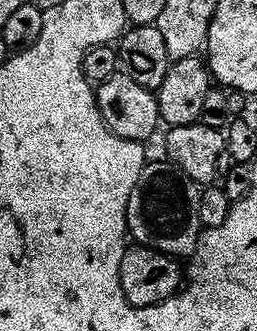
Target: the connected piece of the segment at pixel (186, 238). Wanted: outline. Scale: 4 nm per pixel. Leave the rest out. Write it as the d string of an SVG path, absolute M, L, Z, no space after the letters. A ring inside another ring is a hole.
M167 160L144 166L128 200L128 233L137 246L157 249L177 259L188 259L200 245L202 226L199 203L201 186Z

